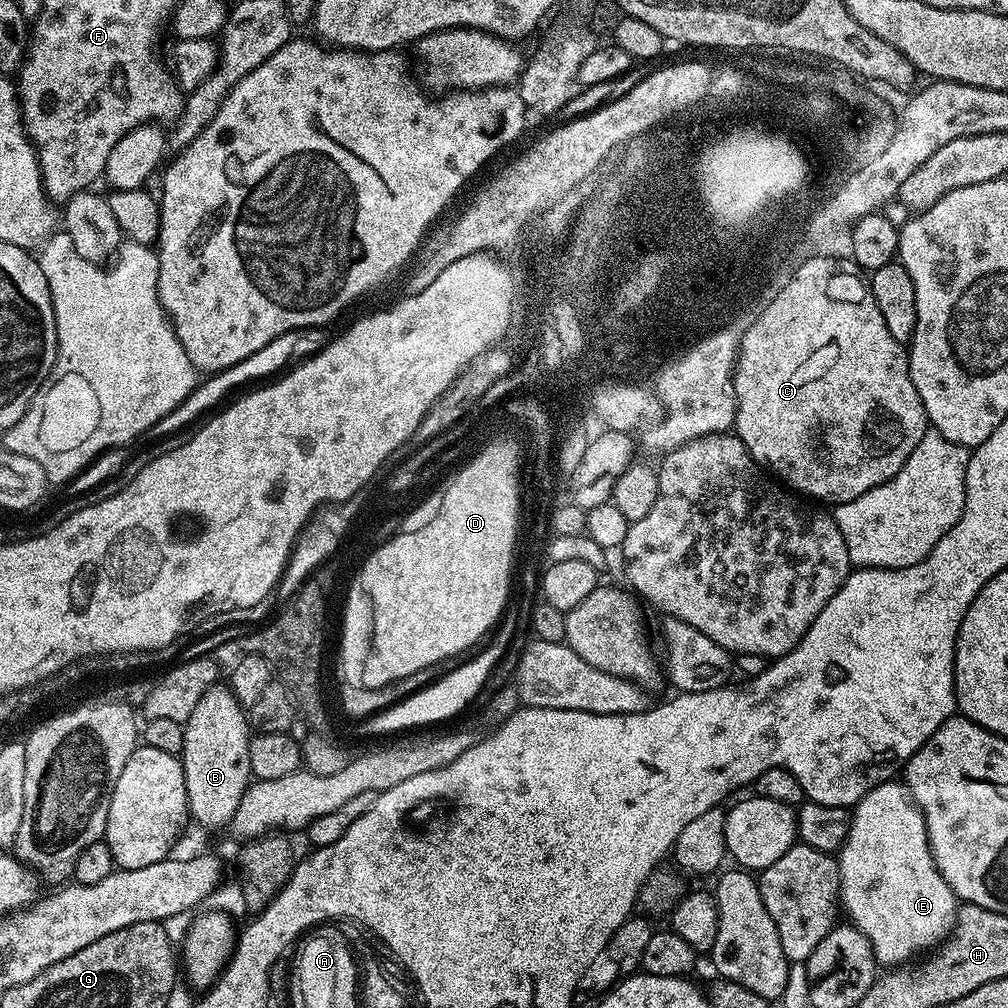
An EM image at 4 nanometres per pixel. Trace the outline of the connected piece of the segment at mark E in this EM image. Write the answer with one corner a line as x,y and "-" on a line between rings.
895,779
874,786
851,809
847,826
848,833
838,849
838,904
852,927
866,934
877,961
888,964
884,966
904,966
947,940
956,922
958,901
934,862
924,815
912,802
907,787

